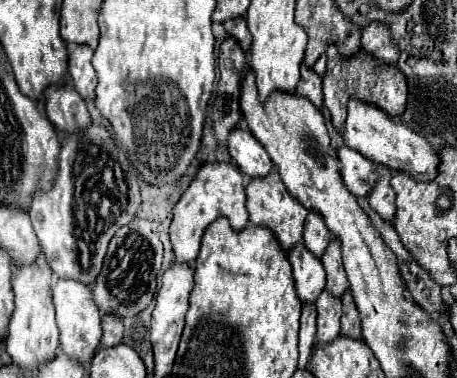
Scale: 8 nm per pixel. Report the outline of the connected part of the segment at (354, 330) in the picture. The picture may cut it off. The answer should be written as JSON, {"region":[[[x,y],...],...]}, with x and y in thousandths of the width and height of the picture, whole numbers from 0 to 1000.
{"region":[[[757,772],[748,783],[748,847],[744,847],[744,884],[761,889],[761,894],[792,894],[792,868],[783,862],[783,820],[775,810],[775,794],[766,788],[766,772]]]}

